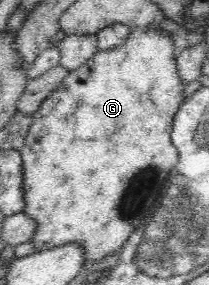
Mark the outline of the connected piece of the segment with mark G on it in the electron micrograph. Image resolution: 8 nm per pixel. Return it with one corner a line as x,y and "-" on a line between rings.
152,23
143,28
133,27
132,33
125,44
122,44
122,46
115,50
99,51
91,60
81,65
80,68
69,72
62,85
56,91
52,92
32,115
32,126
29,128
24,147
20,148
19,152
22,155
21,159
23,162
23,189
25,198
23,213
31,216
37,222
35,235
30,240
35,246
35,250
44,251
73,242
84,247
85,264
100,262
100,260
104,260
106,256
110,256
114,252
120,253
122,247
126,244
126,240
138,230
138,227
150,215
153,205
159,197
164,181
168,178
169,172
178,164
179,153
174,145
172,145
171,126
176,111
184,102
182,92
188,84
180,82
180,77
178,77
176,60
179,52
176,52
176,47
172,43
172,37
164,31
160,31
157,24

